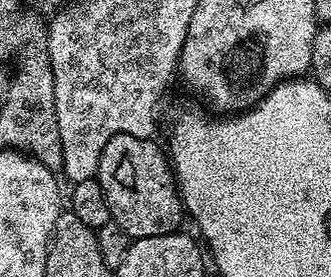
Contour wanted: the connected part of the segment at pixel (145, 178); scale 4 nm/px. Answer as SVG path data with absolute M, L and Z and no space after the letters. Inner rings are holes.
M117 134L108 140L108 144L104 144L104 152L100 156L96 177L100 188L104 188L104 200L108 200L110 220L118 224L131 240L175 233L184 219L182 198L178 195L178 183L174 181L174 171L170 169L167 151L163 147L161 150L154 141L153 137Z

